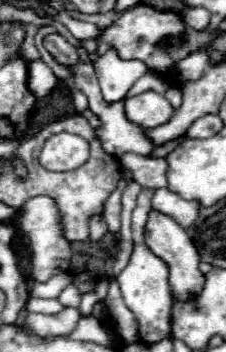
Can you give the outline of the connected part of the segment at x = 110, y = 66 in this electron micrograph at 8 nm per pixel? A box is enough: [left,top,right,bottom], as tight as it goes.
[93,49,149,101]

